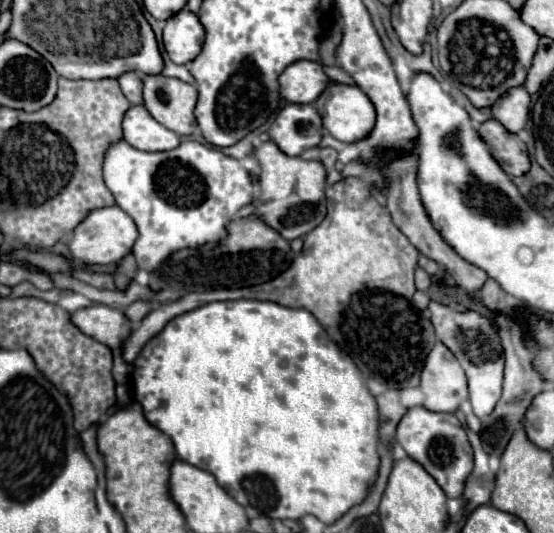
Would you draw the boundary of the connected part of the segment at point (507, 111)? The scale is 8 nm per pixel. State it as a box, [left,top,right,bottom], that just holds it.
[492,87,530,133]

